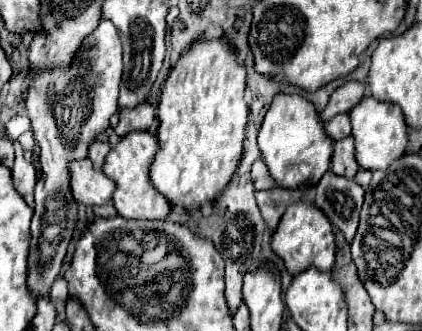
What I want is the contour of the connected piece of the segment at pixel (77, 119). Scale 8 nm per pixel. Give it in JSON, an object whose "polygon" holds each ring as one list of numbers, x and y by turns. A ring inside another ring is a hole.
{"polygon":[[105,19,99,21,93,39,85,39,75,57,75,63,65,75,41,71,41,75,33,79,33,91,29,91,25,103,25,113,31,119,35,139,41,147,41,179,35,187,35,215,31,221,31,247,27,259,27,285,35,299,49,297,77,221,77,201,69,191,67,165,87,157,89,143,95,141,97,133,105,133,111,115,117,111,123,63,121,41,115,27]]}

